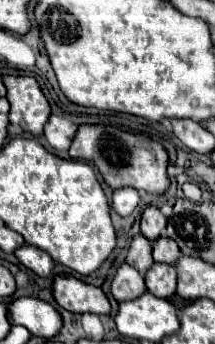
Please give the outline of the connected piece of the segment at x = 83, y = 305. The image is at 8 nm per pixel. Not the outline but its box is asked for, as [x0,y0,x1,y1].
[53,275,111,315]

